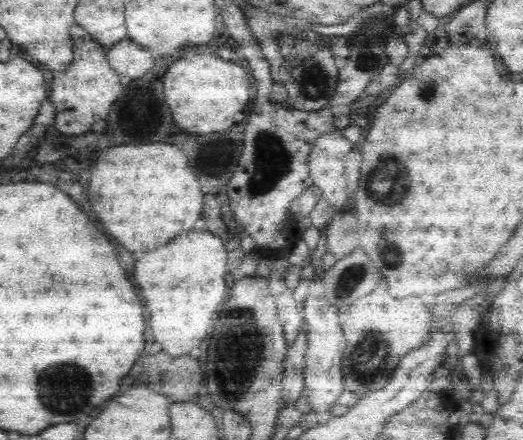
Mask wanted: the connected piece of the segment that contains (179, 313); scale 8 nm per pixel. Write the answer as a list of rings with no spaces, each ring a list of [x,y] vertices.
[[[208,231],[182,233],[182,237],[146,253],[134,267],[134,279],[150,311],[154,339],[172,357],[186,355],[206,339],[214,313],[226,301],[224,243]]]

